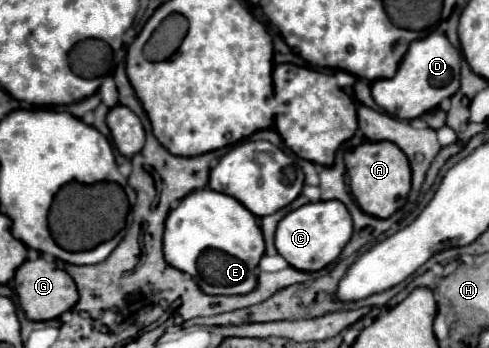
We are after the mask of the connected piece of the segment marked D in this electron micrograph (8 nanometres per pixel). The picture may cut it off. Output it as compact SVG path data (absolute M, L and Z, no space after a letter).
M431 33L409 45L393 79L379 79L371 85L375 103L393 117L413 119L425 115L459 91L459 53L443 33Z

